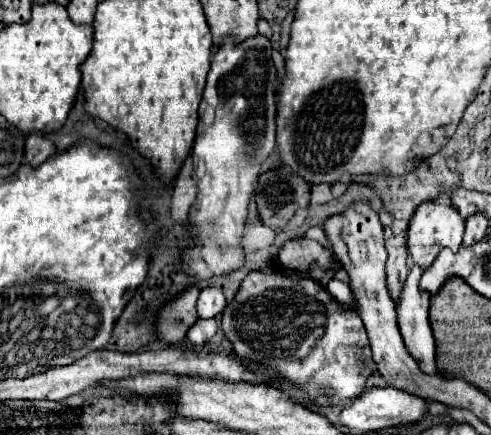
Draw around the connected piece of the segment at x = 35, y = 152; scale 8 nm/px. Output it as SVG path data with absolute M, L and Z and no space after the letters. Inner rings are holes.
M37 132L27 136L27 142L25 142L25 160L31 166L39 166L41 162L45 162L53 154L55 154L55 144L49 138L45 138L43 134L37 134Z

